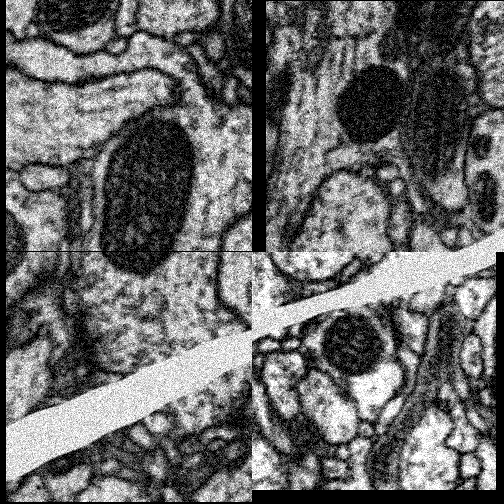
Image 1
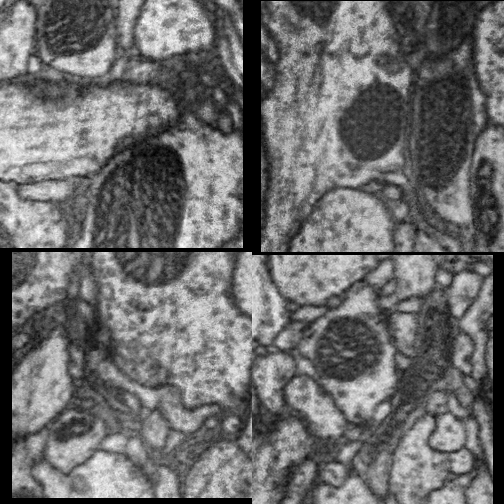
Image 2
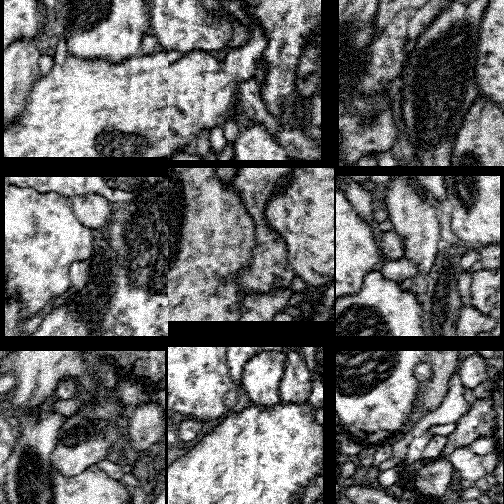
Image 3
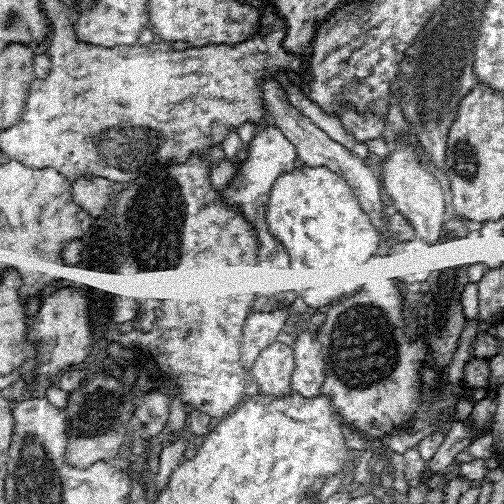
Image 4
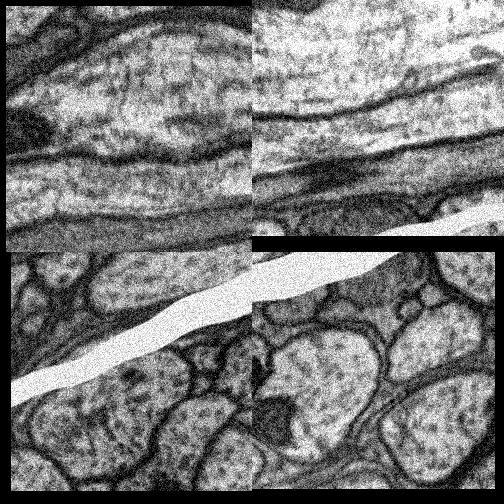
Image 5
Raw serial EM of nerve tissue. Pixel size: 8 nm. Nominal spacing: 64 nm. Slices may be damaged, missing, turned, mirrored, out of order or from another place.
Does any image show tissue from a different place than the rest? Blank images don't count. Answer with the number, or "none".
5

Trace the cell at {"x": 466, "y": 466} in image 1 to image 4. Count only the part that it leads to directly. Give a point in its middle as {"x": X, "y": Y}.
{"x": 476, "y": 469}

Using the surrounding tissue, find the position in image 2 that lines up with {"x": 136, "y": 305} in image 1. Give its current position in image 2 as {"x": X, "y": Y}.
{"x": 150, "y": 318}

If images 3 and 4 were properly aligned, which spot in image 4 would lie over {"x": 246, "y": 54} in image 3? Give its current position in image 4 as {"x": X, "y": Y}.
{"x": 261, "y": 49}

